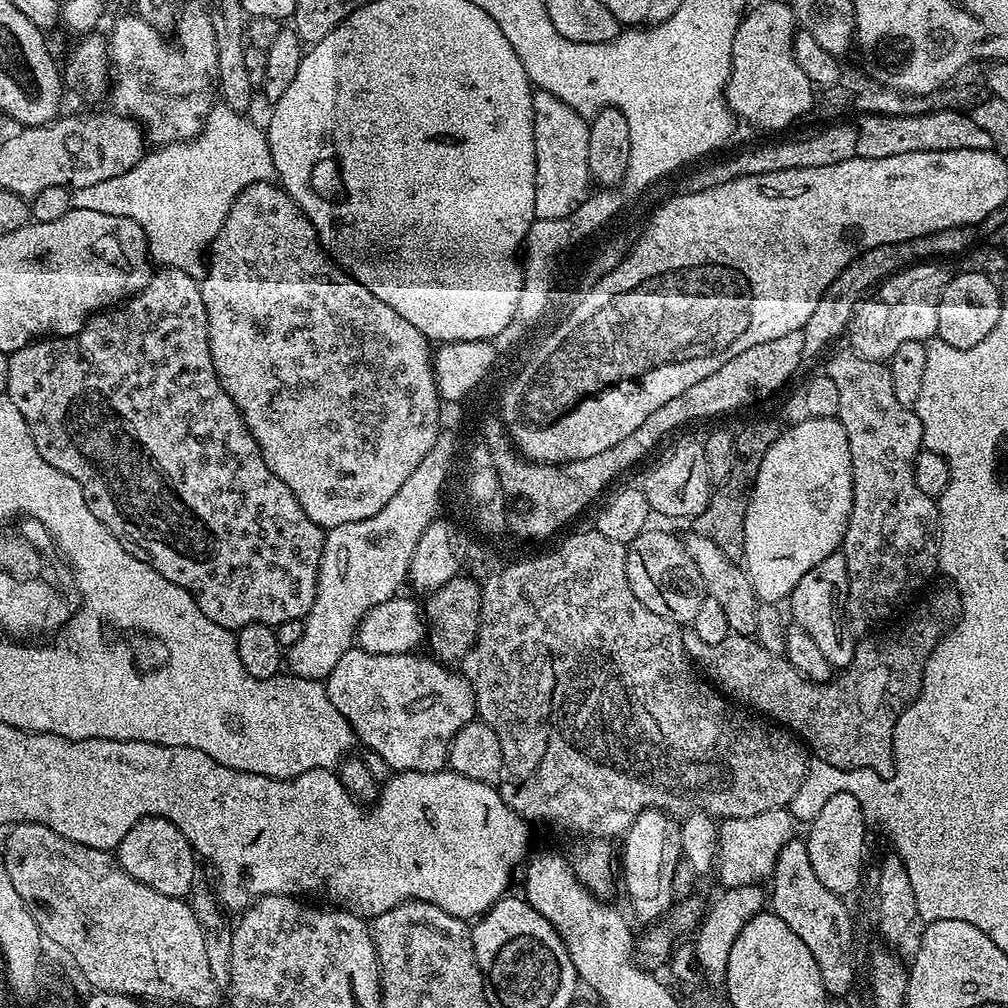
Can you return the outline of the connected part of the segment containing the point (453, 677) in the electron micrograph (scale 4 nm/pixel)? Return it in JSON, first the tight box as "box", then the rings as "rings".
{"box":[323,646,477,773],"rings":[[[353,646],[350,650],[346,650],[346,654],[342,654],[342,659],[338,661],[338,666],[334,666],[334,670],[330,670],[328,679],[323,681],[323,686],[328,692],[330,702],[334,702],[334,708],[338,710],[338,714],[342,714],[342,718],[346,718],[346,722],[352,728],[353,734],[357,741],[362,745],[365,744],[378,759],[384,764],[392,767],[393,773],[397,772],[438,772],[447,765],[448,762],[448,746],[452,743],[452,739],[458,734],[458,730],[462,730],[462,726],[466,726],[471,720],[477,719],[476,714],[476,693],[474,684],[471,679],[468,680],[464,676],[459,676],[449,665],[440,663],[439,660],[431,655],[425,654],[420,656],[416,652],[403,652],[402,654],[376,654],[368,652],[365,648]]]}

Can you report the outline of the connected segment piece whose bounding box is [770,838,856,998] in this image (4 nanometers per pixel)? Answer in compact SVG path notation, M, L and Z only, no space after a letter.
M793 838L782 846L770 877L770 911L810 949L814 962L818 962L818 974L822 974L822 986L829 997L844 998L856 984L856 960L852 957L852 916L843 899L826 890L810 866L808 845L803 839Z

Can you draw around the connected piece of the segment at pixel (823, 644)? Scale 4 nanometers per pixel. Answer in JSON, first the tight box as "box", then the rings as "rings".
{"box":[790,551,857,670],"rings":[[[843,551],[830,554],[830,558],[822,558],[814,570],[802,574],[798,586],[794,586],[790,597],[792,616],[795,627],[806,630],[810,638],[821,648],[826,662],[830,662],[833,669],[843,670],[854,658],[857,637],[852,637],[849,617],[846,615],[848,607],[848,571]]]}

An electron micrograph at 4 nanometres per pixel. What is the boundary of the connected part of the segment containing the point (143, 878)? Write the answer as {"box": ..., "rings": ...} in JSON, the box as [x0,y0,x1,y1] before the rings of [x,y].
{"box":[114,816,198,897],"rings":[[[147,816],[130,826],[130,834],[122,838],[114,855],[120,861],[122,870],[130,874],[130,878],[150,886],[150,890],[158,890],[158,894],[187,897],[187,892],[196,880],[198,857],[190,842],[186,842],[186,834],[182,834],[182,830],[174,826],[174,822],[161,816]]]}

